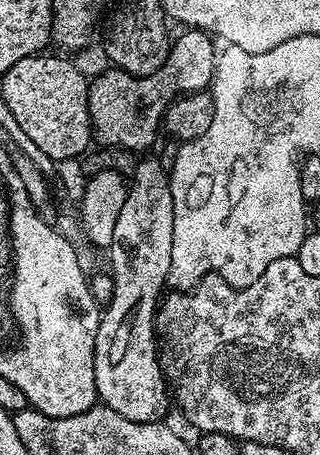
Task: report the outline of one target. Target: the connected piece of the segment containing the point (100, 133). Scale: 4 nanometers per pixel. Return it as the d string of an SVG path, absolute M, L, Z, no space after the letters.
M190 27L182 30L179 38L174 38L169 52L164 56L163 65L153 74L138 77L119 68L109 67L100 77L90 82L88 91L88 113L91 116L91 131L94 140L103 145L116 145L119 149L147 149L155 141L155 136L161 133L163 116L167 108L178 98L206 90L210 86L217 64L216 42L211 34L201 29Z

